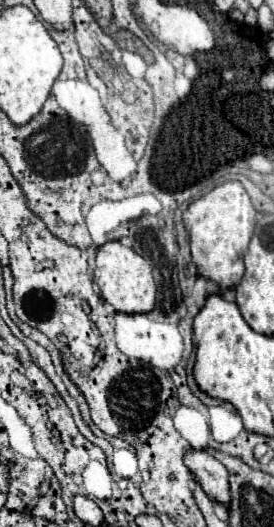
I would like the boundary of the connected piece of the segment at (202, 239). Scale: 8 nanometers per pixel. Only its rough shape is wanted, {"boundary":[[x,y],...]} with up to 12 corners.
{"boundary":[[223,182],[189,204],[193,262],[221,288],[243,278],[257,210]]}

